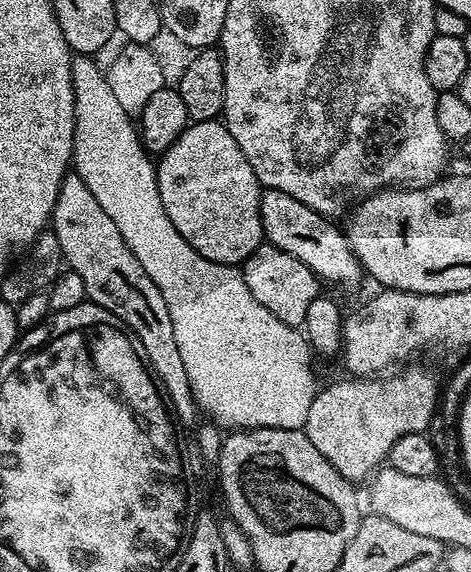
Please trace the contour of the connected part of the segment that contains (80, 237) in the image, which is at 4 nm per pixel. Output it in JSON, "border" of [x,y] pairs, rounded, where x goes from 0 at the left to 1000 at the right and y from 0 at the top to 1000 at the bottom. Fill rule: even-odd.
{"border":[[[159,299],[136,308],[115,355],[106,404],[123,418],[134,462],[174,486],[180,521],[242,549],[301,600],[310,628],[318,628],[318,642],[327,642],[340,675],[352,684],[372,734],[384,745],[412,741],[420,710],[397,675],[399,657],[386,621],[378,621],[378,600],[369,600],[369,565],[361,565],[352,523],[344,523],[344,509],[327,502],[327,488],[301,474],[301,460],[285,453],[285,439],[268,432],[268,418],[259,418],[251,397],[242,397],[242,383],[217,369],[208,348],[191,341],[191,327],[174,320]]]}

